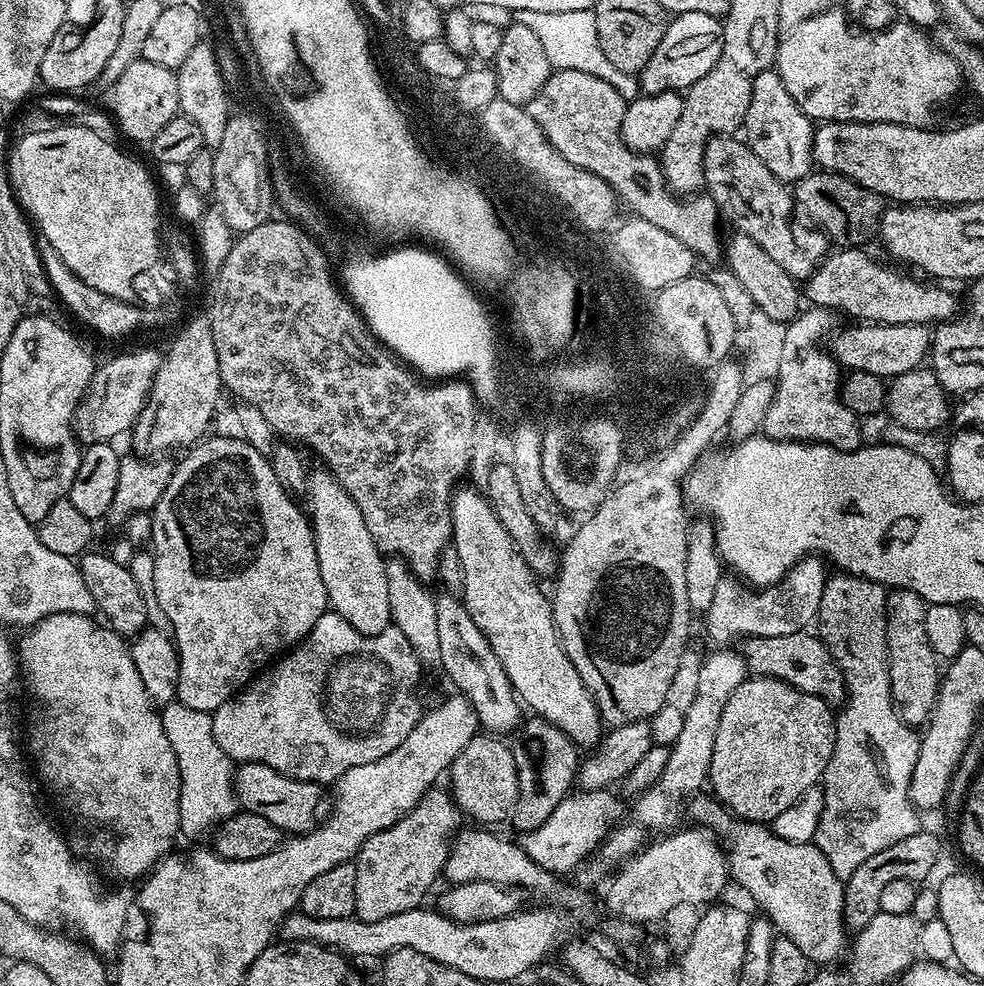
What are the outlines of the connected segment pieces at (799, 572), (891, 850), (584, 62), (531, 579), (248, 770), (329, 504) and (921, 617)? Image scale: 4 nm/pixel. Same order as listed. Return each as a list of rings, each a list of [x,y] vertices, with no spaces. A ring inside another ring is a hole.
[[[809,554],[797,562],[778,583],[759,590],[741,586],[735,579],[720,579],[714,586],[714,602],[710,602],[706,613],[709,638],[716,644],[728,644],[731,640],[739,641],[750,636],[778,638],[782,634],[805,631],[808,623],[811,620],[813,623],[820,615],[826,579],[824,567],[825,561],[819,555]]]
[[[921,830],[910,838],[902,838],[902,842],[894,842],[894,846],[886,846],[886,850],[878,850],[871,858],[866,858],[854,874],[844,880],[844,927],[858,933],[880,911],[879,899],[882,890],[894,879],[908,879],[913,882],[924,882],[932,872],[936,859],[940,856],[940,840],[932,832]]]
[[[591,8],[586,10],[562,10],[561,12],[539,12],[538,10],[522,10],[515,13],[515,23],[527,26],[546,49],[546,58],[550,58],[553,69],[582,70],[582,74],[594,74],[608,82],[622,94],[625,102],[631,102],[638,95],[638,84],[629,73],[618,70],[613,66],[610,58],[602,54],[602,46],[598,46],[598,26],[596,14]]]
[[[457,487],[452,496],[452,538],[451,547],[456,547],[456,556],[460,559],[460,572],[464,575],[464,594],[462,601],[469,611],[478,629],[486,636],[491,650],[505,668],[506,676],[512,691],[528,708],[533,708],[535,715],[541,720],[550,722],[563,736],[574,741],[578,746],[595,746],[600,743],[602,721],[600,711],[590,694],[590,690],[582,682],[578,670],[574,670],[574,662],[566,654],[560,644],[560,635],[556,632],[556,623],[552,617],[552,605],[549,597],[539,588],[537,577],[526,566],[522,554],[495,511],[487,501],[487,497],[475,487]]]
[[[253,760],[241,763],[235,769],[234,787],[239,807],[243,811],[262,814],[266,822],[274,822],[274,826],[278,826],[284,834],[303,834],[310,831],[316,827],[318,817],[321,815],[321,785],[314,783],[313,780],[290,778],[270,766]]]
[[[323,466],[309,471],[306,512],[310,517],[312,537],[318,554],[318,570],[322,574],[322,582],[326,586],[326,594],[331,611],[337,612],[358,634],[373,636],[386,630],[392,624],[390,614],[390,593],[386,587],[386,556],[380,551],[374,538],[370,538],[370,530],[366,530],[366,522],[362,519],[362,510],[358,510],[358,502],[346,494],[344,487],[332,477],[332,473]]]
[[[893,588],[886,598],[886,642],[888,643],[888,669],[890,690],[896,713],[909,726],[927,725],[932,709],[936,706],[936,695],[940,693],[942,664],[936,651],[926,638],[926,610],[928,605],[918,594],[905,588]]]

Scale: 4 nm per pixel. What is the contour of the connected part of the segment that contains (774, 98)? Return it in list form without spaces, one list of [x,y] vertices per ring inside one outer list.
[[[775,69],[758,74],[750,94],[742,125],[742,136],[748,148],[765,163],[766,168],[785,184],[795,184],[811,172],[813,134],[815,127],[808,116],[802,114]]]

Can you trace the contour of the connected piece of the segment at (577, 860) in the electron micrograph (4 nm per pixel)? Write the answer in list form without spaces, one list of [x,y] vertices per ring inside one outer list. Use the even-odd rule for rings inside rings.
[[[580,790],[568,795],[562,802],[558,802],[554,814],[550,814],[550,818],[546,818],[546,822],[542,822],[538,830],[523,833],[522,846],[526,854],[534,858],[534,862],[538,862],[538,866],[542,866],[547,872],[575,873],[576,869],[603,844],[610,826],[621,819],[620,804],[611,796],[612,794],[608,790],[599,792]]]

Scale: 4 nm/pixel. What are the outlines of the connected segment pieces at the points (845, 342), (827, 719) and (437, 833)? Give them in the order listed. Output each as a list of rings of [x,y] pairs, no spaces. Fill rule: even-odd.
[[[860,322],[852,327],[856,328],[844,328],[831,337],[831,340],[833,339],[830,345],[832,359],[845,369],[853,372],[869,372],[881,378],[891,378],[921,367],[929,359],[929,325]]]
[[[769,676],[745,678],[738,686],[738,690],[734,690],[734,694],[730,694],[730,699],[728,699],[726,706],[722,709],[722,718],[719,719],[716,727],[714,754],[710,758],[707,779],[710,788],[712,784],[711,795],[719,800],[733,816],[738,816],[742,820],[754,820],[758,824],[768,824],[774,818],[778,818],[778,814],[782,814],[782,810],[787,810],[788,807],[794,806],[794,802],[798,802],[798,798],[802,798],[802,794],[806,794],[806,790],[810,790],[810,786],[820,784],[823,781],[824,771],[830,762],[830,754],[834,754],[835,741],[836,716],[830,705],[822,698],[818,698],[814,694],[806,694],[786,682],[775,680]]]
[[[433,786],[401,820],[394,822],[386,830],[366,838],[366,842],[354,857],[356,873],[354,874],[354,898],[356,899],[355,917],[366,922],[379,922],[390,918],[390,914],[402,914],[411,908],[421,907],[432,888],[432,883],[441,879],[448,849],[452,847],[454,833],[461,827],[462,813],[451,791]]]

